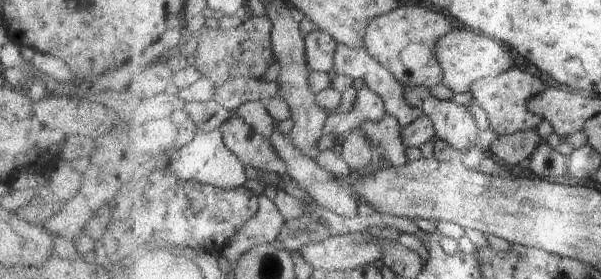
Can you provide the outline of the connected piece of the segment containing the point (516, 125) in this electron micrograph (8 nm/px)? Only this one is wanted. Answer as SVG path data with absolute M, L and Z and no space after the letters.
M515 67L505 71L497 78L487 77L479 80L472 93L477 99L477 103L488 111L491 130L502 136L536 130L543 123L545 117L533 112L529 102L533 97L549 91L553 86L555 85L541 80L541 77L537 77L537 75L533 75L529 71L521 71L519 67Z

